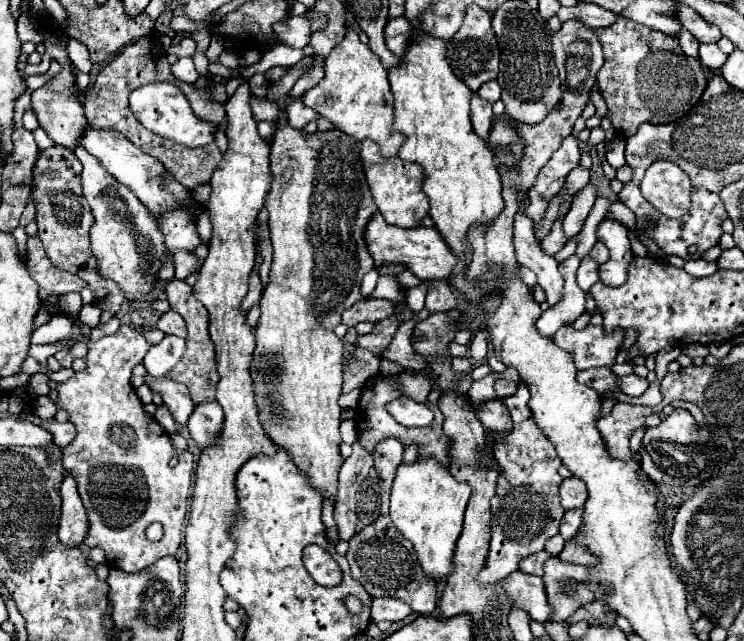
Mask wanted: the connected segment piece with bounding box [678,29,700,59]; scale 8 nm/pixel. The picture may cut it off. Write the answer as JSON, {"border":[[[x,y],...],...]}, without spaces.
{"border":[[[682,29],[682,35],[678,37],[678,41],[680,41],[680,47],[682,47],[682,51],[684,51],[686,55],[698,59],[698,45],[700,45],[700,43],[696,41],[696,37],[694,37],[690,31]]]}

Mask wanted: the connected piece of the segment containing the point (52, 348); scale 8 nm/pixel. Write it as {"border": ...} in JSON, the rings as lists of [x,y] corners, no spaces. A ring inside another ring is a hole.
{"border":[[[32,345],[30,347],[30,355],[38,361],[38,363],[42,363],[42,365],[46,365],[46,359],[48,357],[52,357],[52,355],[56,355],[58,351],[64,351],[66,347],[58,347],[58,345]]]}

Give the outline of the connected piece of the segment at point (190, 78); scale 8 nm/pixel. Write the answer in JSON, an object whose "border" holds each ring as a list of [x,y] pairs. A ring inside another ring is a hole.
{"border":[[[182,57],[178,63],[174,63],[171,72],[177,79],[187,83],[194,83],[199,78],[199,73],[190,57]]]}

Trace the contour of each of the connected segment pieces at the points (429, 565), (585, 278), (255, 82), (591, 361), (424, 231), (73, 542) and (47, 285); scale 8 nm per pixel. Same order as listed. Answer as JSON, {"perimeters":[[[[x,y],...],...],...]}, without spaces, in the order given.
{"perimeters":[[[[422,459],[412,465],[400,465],[390,499],[390,517],[396,529],[414,545],[418,563],[426,579],[442,581],[454,571],[454,549],[462,531],[464,509],[470,499],[468,483],[452,479],[436,459]]],[[[584,257],[578,269],[578,285],[584,291],[590,291],[590,287],[598,281],[598,263],[592,257]]],[[[255,74],[247,80],[252,93],[259,98],[264,98],[267,95],[268,81],[263,74]]],[[[598,309],[584,329],[574,329],[572,325],[570,327],[566,325],[558,329],[554,335],[558,347],[568,349],[574,355],[574,363],[578,369],[612,367],[622,347],[622,339],[624,339],[622,329],[614,333],[604,331],[602,313]]],[[[374,213],[366,225],[366,247],[374,259],[374,265],[406,265],[416,277],[426,279],[448,279],[454,269],[456,257],[444,243],[442,235],[434,227],[414,227],[402,229],[394,225],[386,225],[382,213]]],[[[68,473],[64,475],[60,493],[62,493],[62,517],[58,525],[58,539],[66,547],[80,547],[84,543],[84,537],[88,535],[88,517],[76,491],[76,483]]],[[[28,237],[28,273],[40,287],[40,299],[50,297],[52,293],[68,293],[68,291],[82,291],[86,283],[68,271],[56,269],[42,251],[42,243],[38,237]]]]}

